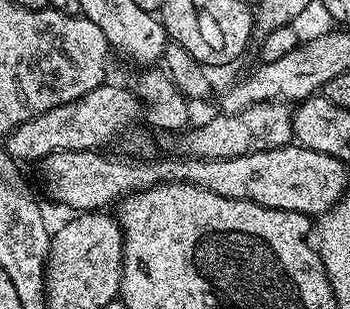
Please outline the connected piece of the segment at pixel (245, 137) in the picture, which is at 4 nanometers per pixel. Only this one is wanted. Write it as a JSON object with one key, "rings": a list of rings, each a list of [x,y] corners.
{"rings":[[[263,101],[237,113],[220,111],[217,114],[205,125],[200,125],[197,129],[189,128],[183,134],[185,154],[202,159],[230,159],[277,149],[293,140],[293,110],[283,101]]]}

